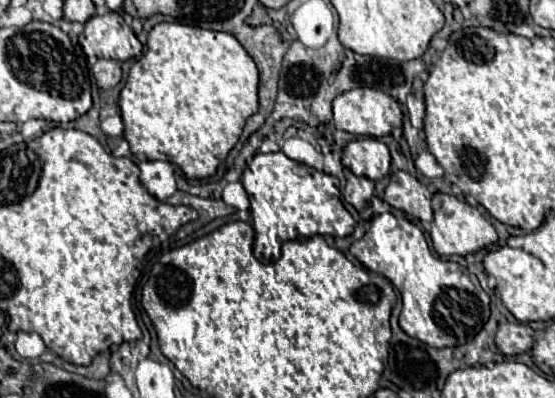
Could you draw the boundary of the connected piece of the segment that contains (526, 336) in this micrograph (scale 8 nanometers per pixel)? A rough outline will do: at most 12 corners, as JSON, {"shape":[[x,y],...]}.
{"shape":[[500,324],[498,352],[516,356],[534,344],[528,324]]}

